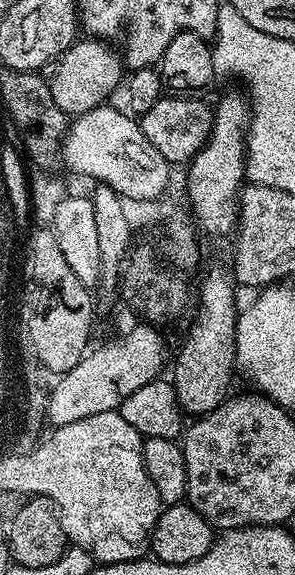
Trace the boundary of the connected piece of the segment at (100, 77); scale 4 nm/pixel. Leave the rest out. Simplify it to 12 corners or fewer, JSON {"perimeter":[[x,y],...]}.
{"perimeter":[[92,36],[52,67],[51,96],[86,114],[122,85],[123,58]]}

